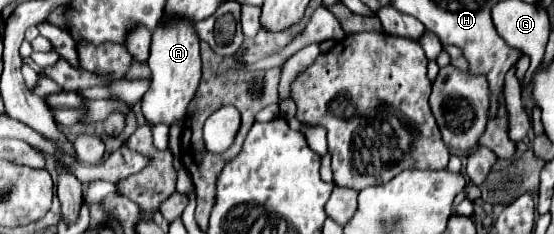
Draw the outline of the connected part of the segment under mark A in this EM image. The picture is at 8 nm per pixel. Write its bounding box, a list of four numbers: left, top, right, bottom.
[141,21,201,125]

